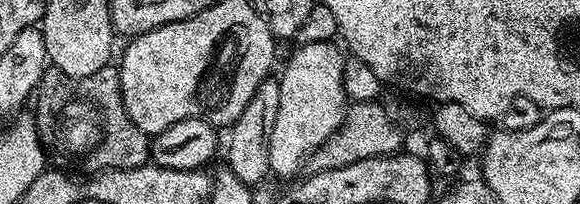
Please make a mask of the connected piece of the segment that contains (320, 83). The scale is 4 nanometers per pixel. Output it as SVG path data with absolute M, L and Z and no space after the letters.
M320 41L297 45L294 50L285 70L279 73L279 115L275 115L269 144L270 170L281 177L289 177L303 169L309 156L336 133L347 108L343 89L343 67L347 57L342 46L333 41Z

